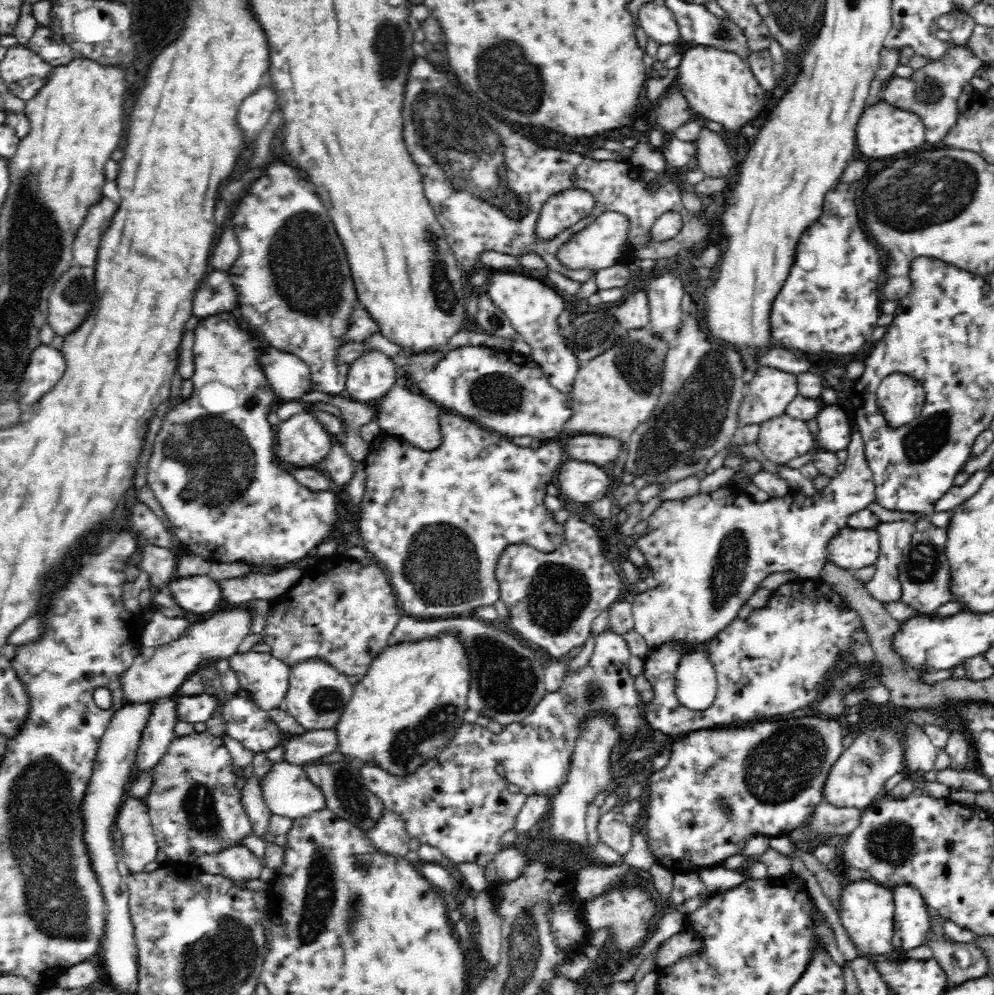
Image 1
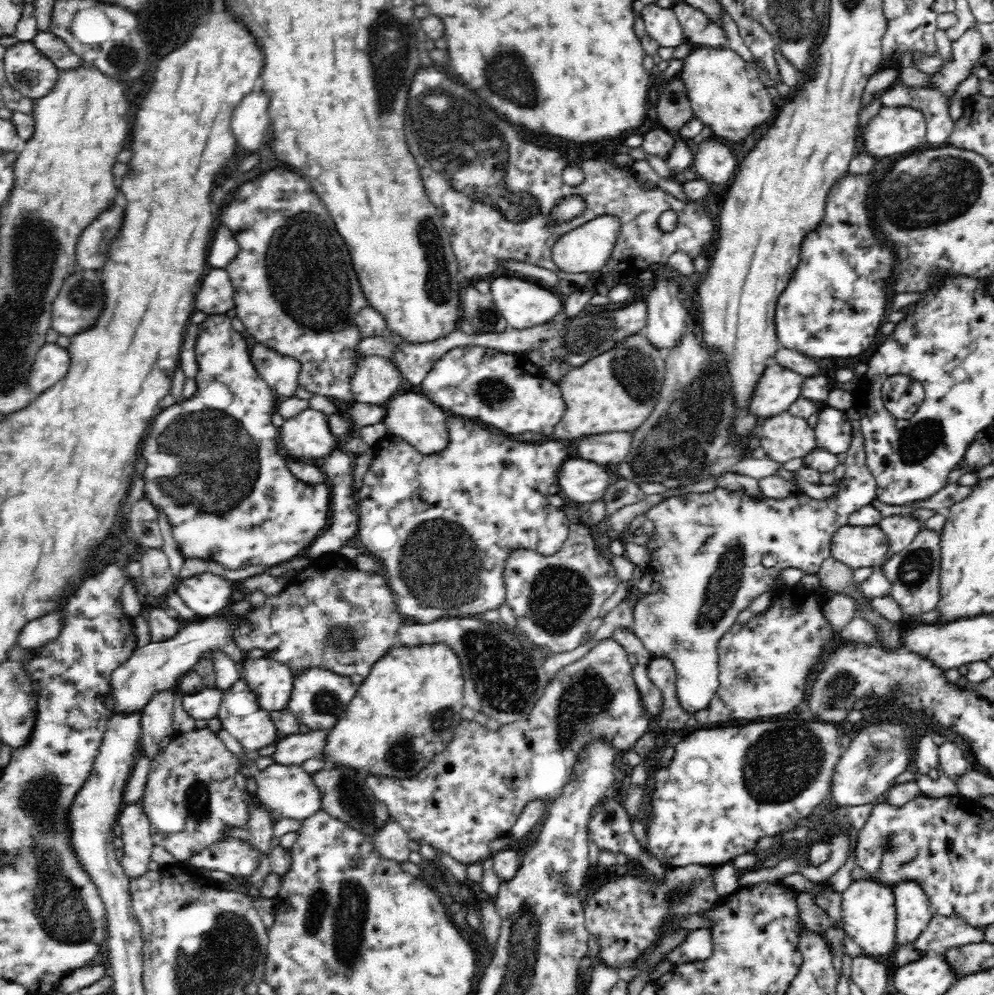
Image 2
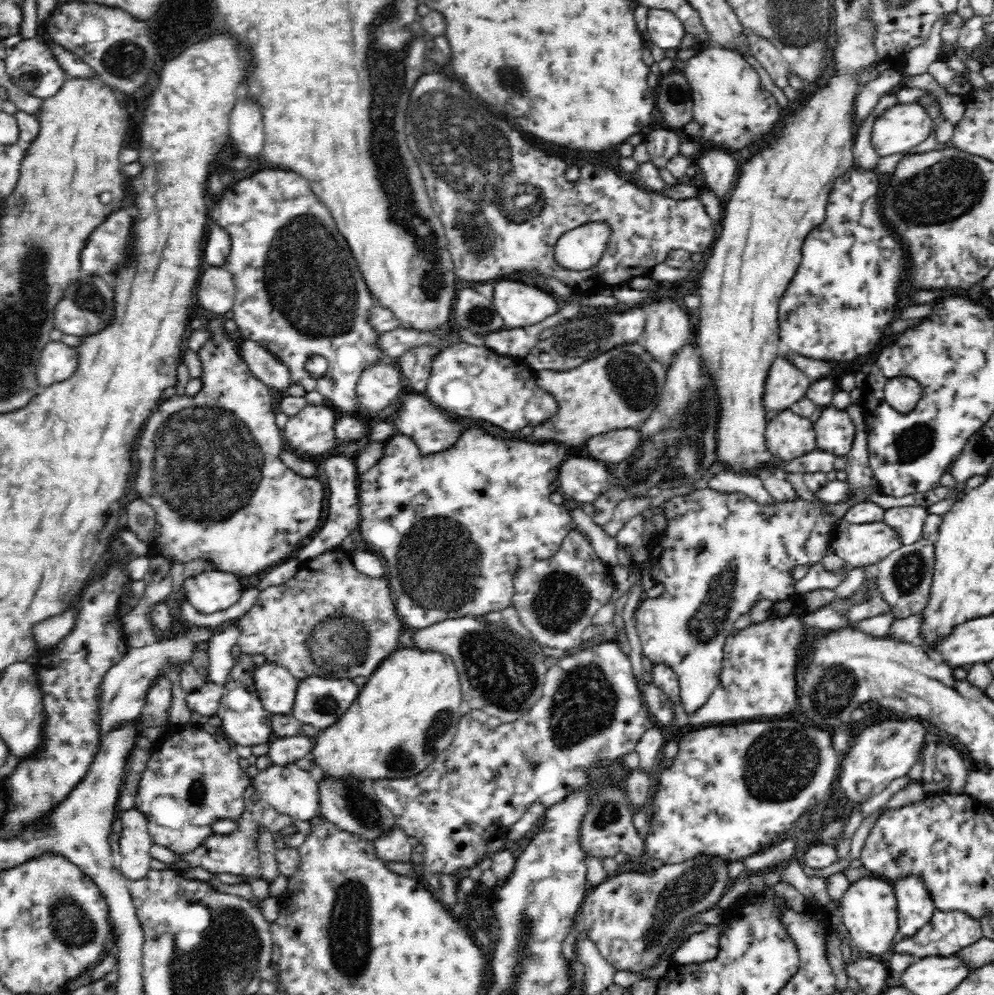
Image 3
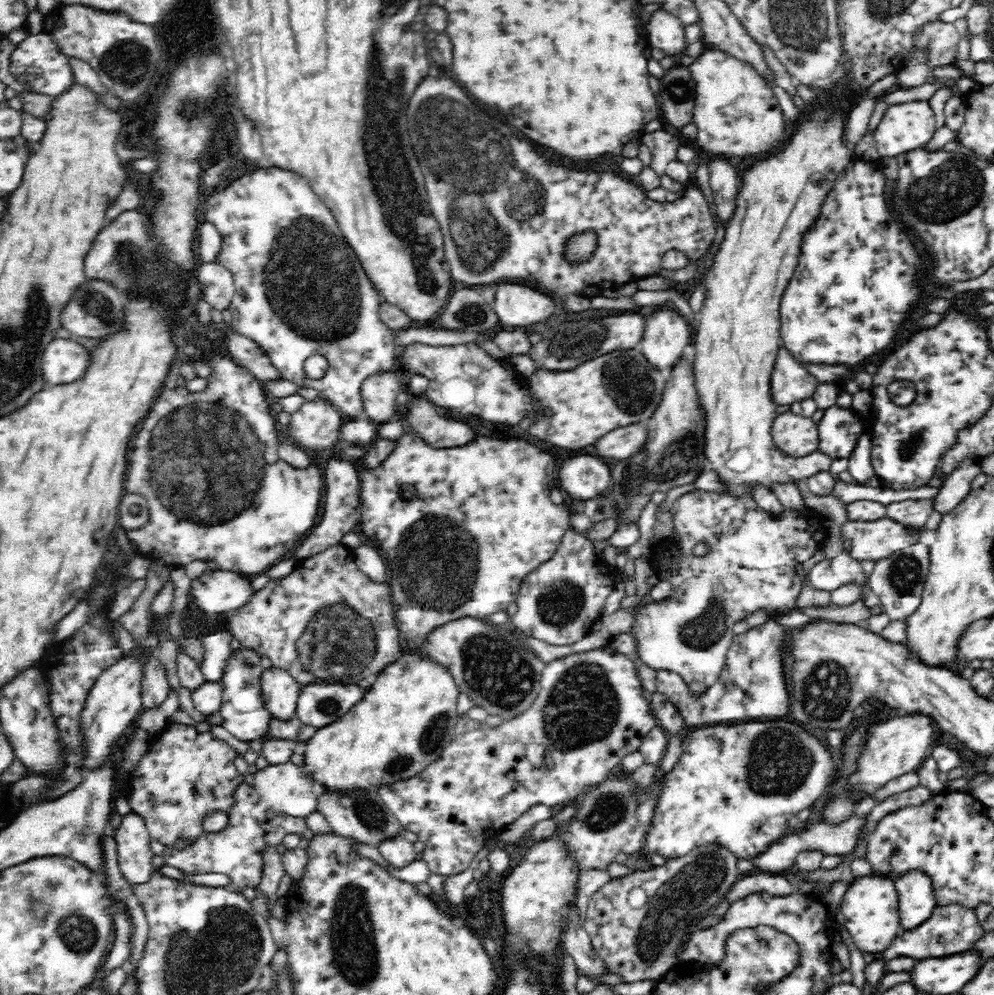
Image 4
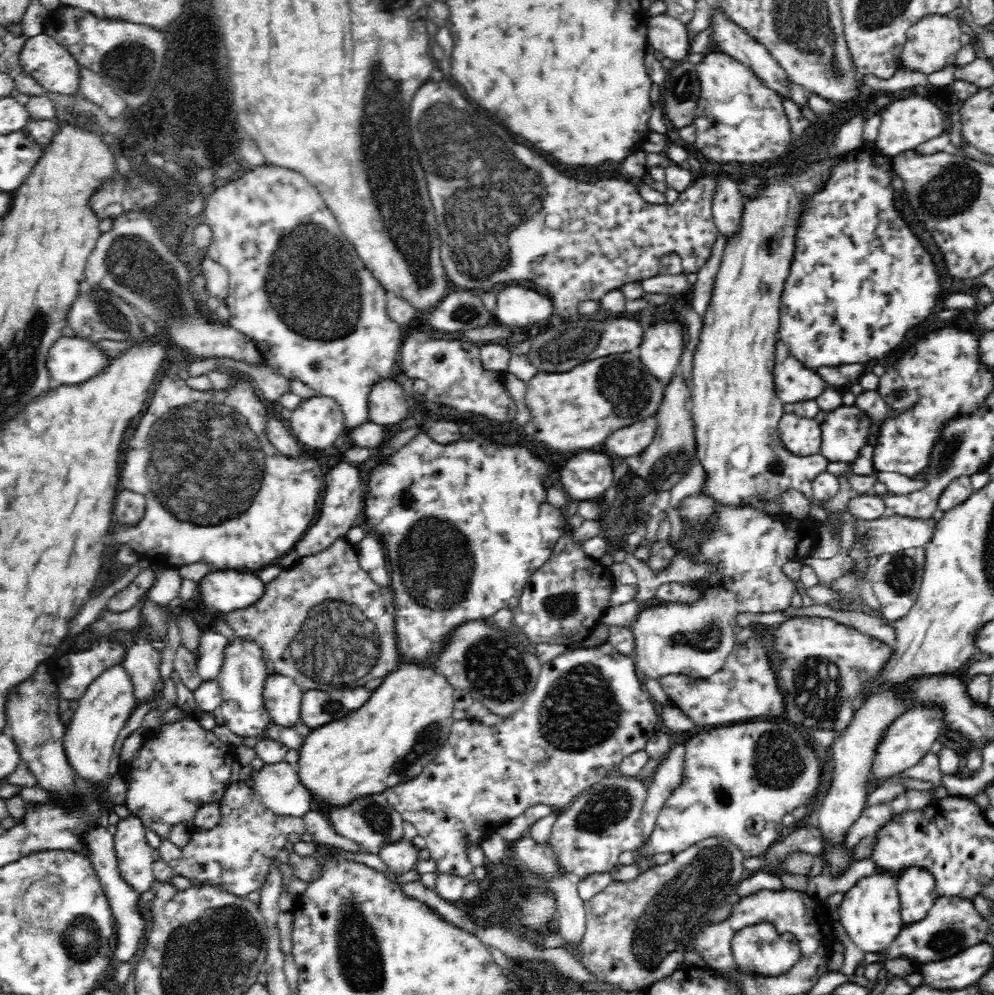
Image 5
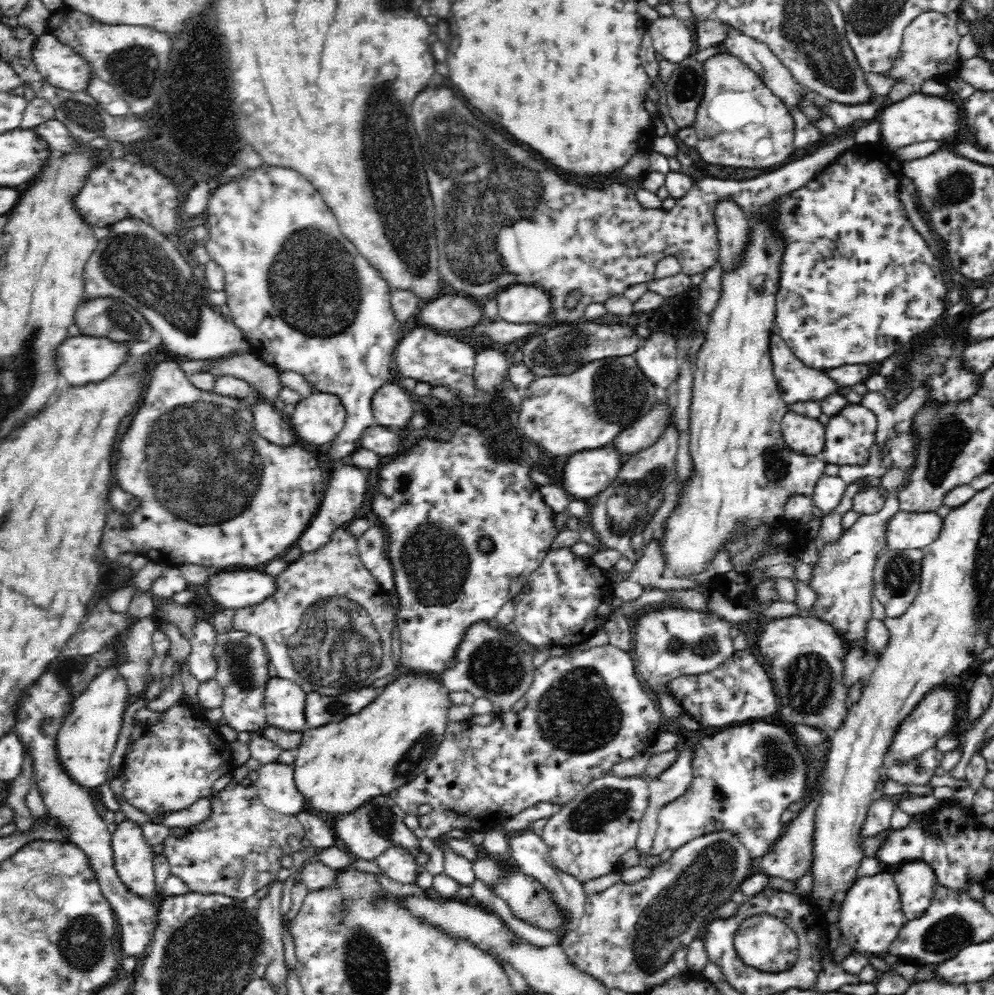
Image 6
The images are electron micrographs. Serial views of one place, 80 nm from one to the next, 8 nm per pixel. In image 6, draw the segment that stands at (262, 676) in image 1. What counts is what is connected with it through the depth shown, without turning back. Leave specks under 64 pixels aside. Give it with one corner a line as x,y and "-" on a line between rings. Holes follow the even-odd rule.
279,677
271,678
265,689
267,724
286,732
307,729
307,693
300,685

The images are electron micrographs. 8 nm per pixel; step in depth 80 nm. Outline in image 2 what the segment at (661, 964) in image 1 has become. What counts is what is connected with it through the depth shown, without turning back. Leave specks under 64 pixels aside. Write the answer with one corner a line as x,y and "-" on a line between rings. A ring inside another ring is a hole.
710,927
690,931
686,938
674,947
664,959
673,965
704,961
712,956
714,941

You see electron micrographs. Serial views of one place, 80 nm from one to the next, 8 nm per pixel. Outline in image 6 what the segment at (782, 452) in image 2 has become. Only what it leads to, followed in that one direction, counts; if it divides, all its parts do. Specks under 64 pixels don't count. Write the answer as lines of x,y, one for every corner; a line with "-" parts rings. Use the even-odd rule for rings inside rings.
788,411
781,422
781,433
788,446
801,456
820,456
826,442
825,426
814,417

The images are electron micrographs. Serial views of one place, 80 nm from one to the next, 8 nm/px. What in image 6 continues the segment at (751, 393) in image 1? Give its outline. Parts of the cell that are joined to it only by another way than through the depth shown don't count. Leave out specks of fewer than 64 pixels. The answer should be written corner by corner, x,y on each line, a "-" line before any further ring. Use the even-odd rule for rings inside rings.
772,328
772,334
770,334
770,358
773,364
773,373
776,377
778,386
782,398
788,404
794,404
804,401
820,402
828,398
833,394
843,394
850,388
841,385
837,380
832,380
833,377
826,372
820,372
820,370
810,368
800,362
800,359
792,352
792,349
786,345
786,342
780,337
778,331

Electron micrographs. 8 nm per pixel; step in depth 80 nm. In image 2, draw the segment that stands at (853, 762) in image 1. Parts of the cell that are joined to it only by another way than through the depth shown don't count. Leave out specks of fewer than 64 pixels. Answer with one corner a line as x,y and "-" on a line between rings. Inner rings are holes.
878,724
864,728
849,748
844,750
834,770
829,802
835,806
858,806
881,799
890,789
892,780
913,768
916,738
920,730
916,724

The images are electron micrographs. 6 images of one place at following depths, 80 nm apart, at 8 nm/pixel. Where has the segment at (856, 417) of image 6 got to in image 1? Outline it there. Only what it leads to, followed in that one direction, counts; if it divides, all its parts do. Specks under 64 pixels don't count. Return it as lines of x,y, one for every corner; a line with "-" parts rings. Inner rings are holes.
827,405
815,416
818,423
818,434
815,440
828,452
847,450
851,439
850,411
838,405

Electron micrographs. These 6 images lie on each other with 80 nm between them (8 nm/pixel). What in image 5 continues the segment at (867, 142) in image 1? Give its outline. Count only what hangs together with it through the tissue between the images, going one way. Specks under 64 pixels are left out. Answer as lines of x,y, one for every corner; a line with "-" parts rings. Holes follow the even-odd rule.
910,96
897,99
880,111
882,124
880,125
876,146
882,153
895,157
906,150
916,149
919,144
938,138
948,131
949,116
946,108
936,103
936,97

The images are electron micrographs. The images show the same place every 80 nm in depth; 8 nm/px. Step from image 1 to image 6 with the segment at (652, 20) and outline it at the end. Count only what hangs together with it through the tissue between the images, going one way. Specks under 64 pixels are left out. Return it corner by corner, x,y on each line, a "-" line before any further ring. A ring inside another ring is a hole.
660,17
647,28
655,52
668,62
678,64
688,58
694,46
691,24
676,17

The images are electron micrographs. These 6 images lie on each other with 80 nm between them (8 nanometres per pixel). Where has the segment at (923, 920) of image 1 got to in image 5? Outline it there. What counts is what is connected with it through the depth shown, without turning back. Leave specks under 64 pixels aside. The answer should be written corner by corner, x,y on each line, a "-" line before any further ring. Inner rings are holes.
912,866
900,870
895,874
895,877
902,918
906,924
922,920
938,895
934,875
928,869

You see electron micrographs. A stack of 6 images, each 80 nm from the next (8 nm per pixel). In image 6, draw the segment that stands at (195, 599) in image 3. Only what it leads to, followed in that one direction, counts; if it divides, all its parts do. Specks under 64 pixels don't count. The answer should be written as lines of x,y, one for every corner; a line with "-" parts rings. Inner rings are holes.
260,568
210,574
208,592
226,609
243,609
263,603
278,590
276,577

